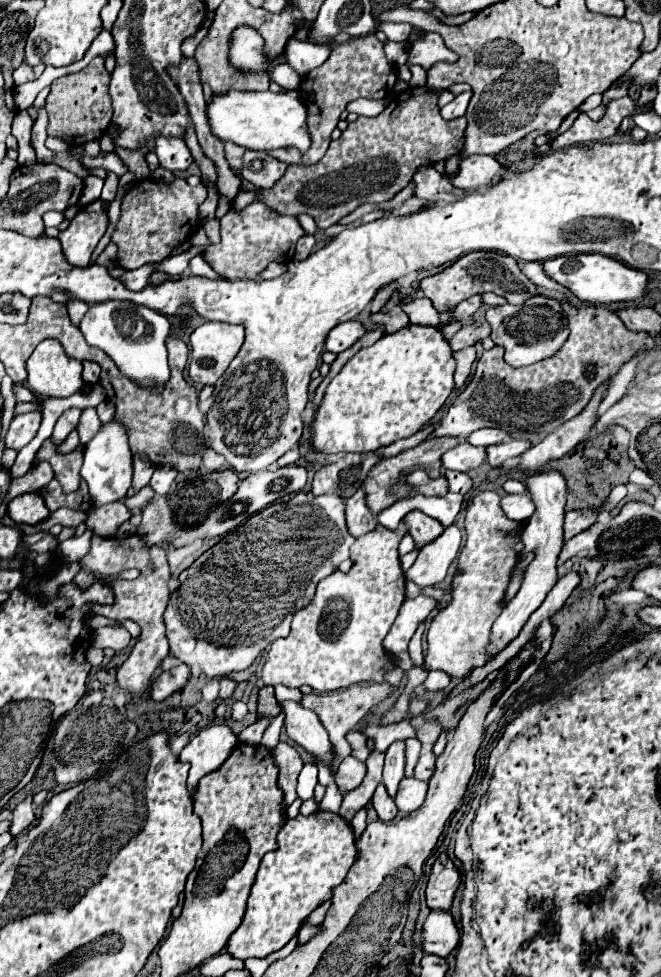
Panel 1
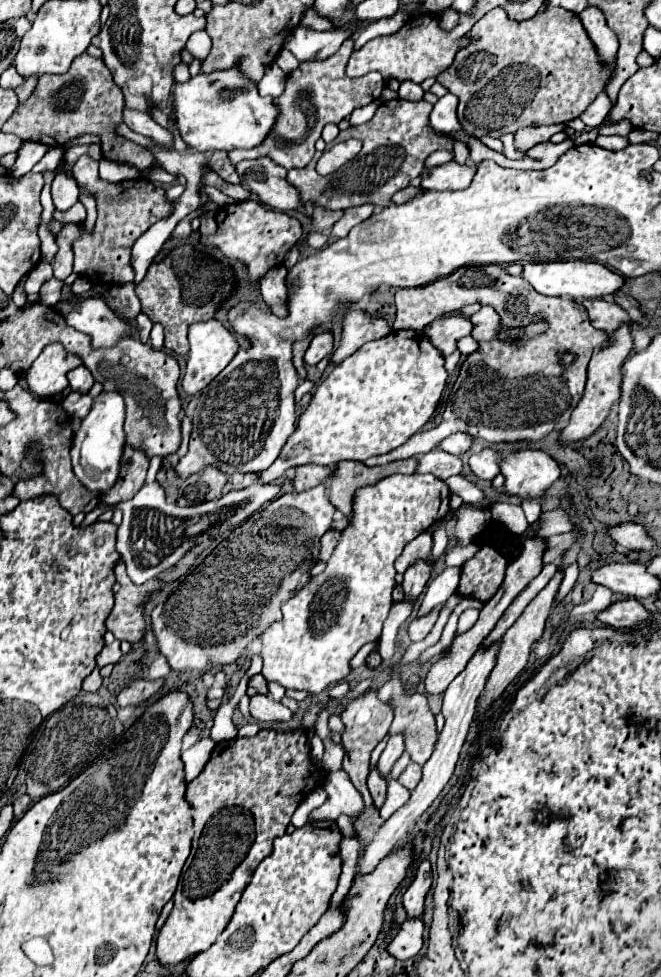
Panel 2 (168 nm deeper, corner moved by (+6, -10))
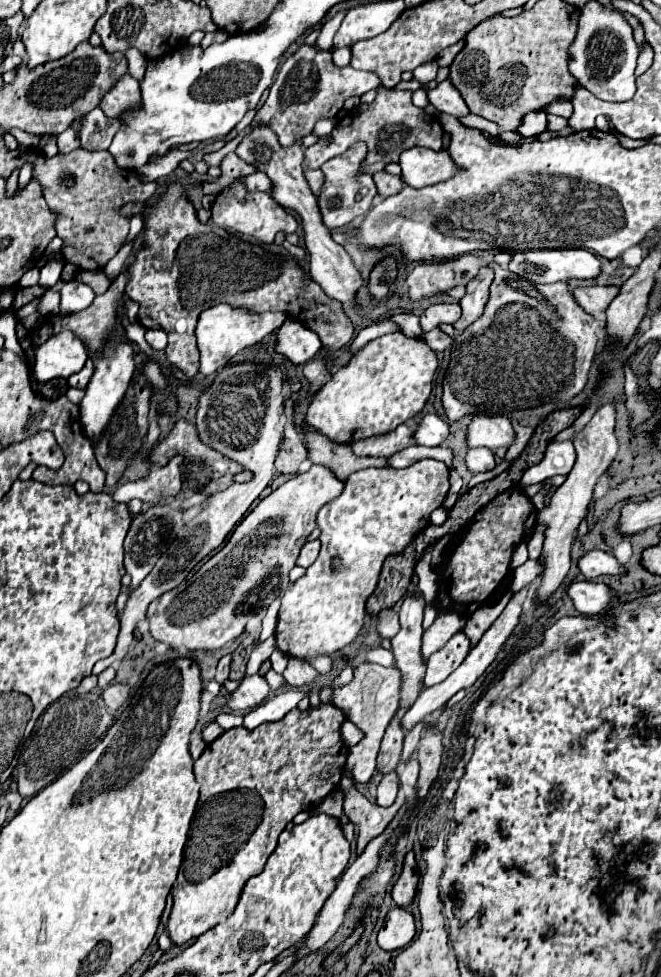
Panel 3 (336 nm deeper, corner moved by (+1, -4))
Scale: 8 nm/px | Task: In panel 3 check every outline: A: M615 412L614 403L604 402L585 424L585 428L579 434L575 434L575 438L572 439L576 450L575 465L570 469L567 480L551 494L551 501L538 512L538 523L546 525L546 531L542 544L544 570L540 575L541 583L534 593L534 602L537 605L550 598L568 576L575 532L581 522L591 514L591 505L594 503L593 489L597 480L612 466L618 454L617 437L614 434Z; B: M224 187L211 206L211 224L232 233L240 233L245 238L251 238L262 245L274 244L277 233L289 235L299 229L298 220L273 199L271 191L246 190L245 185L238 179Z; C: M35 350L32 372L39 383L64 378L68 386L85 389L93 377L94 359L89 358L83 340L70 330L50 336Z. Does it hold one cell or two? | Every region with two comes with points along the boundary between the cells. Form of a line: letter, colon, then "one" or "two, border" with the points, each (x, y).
A: one
B: one
C: two, border (88, 356), (82, 366), (68, 379)

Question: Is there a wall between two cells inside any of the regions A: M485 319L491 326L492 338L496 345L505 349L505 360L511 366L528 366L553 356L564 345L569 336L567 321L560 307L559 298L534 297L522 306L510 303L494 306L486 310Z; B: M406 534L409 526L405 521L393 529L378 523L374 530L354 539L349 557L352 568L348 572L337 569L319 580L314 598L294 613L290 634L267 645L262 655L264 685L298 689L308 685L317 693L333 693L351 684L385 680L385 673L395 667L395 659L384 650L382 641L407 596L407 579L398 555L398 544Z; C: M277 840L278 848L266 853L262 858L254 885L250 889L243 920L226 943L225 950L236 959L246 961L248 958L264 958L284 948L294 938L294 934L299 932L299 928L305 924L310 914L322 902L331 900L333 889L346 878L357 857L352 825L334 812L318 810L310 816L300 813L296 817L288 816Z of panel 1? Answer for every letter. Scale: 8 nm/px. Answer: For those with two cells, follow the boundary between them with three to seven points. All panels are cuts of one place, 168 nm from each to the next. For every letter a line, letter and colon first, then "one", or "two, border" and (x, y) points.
A: one
B: one
C: one

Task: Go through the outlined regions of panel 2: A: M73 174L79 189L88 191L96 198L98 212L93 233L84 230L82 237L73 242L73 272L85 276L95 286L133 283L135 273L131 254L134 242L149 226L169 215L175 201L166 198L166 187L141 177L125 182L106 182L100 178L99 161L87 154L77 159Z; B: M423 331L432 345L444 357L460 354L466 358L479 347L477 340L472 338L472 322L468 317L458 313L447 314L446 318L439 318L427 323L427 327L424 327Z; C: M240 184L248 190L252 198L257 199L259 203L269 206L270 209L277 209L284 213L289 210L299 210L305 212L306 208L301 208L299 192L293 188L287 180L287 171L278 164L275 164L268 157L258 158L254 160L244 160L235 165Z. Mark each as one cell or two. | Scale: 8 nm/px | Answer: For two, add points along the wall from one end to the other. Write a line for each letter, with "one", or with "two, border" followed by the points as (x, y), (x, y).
A: one
B: two, border (471, 335), (465, 335), (455, 344), (458, 353)
C: one

